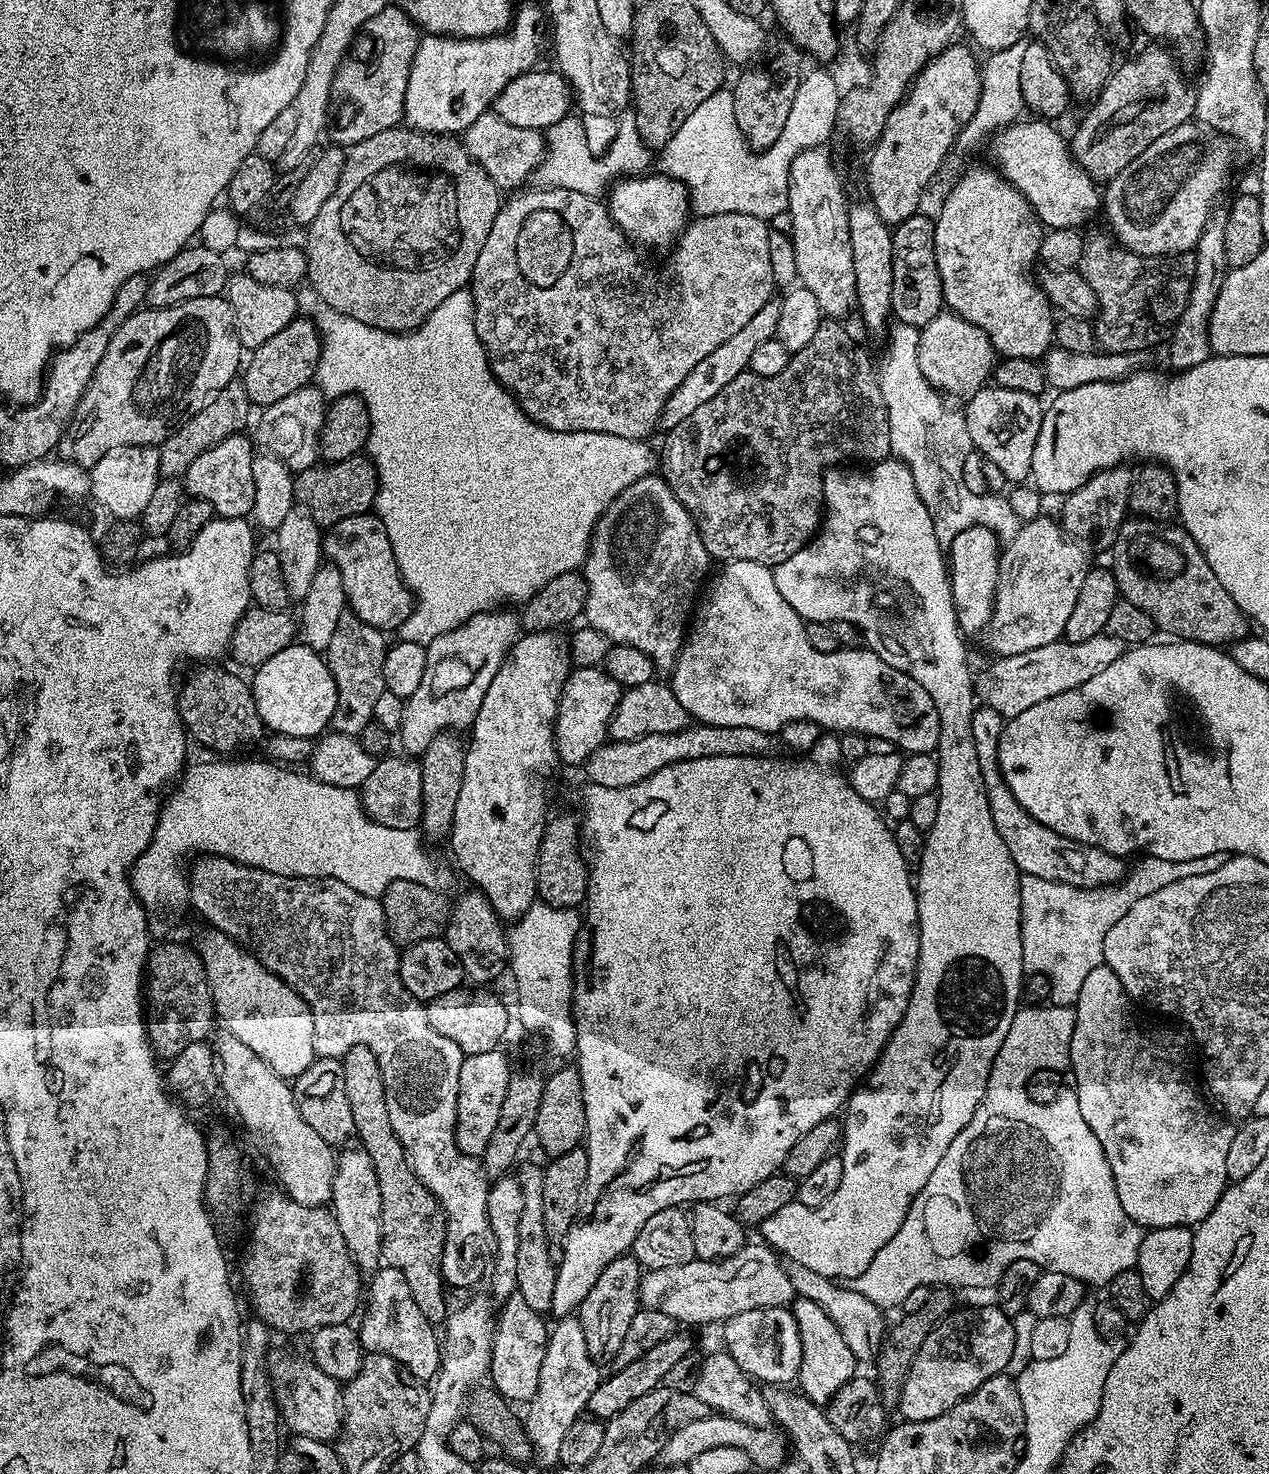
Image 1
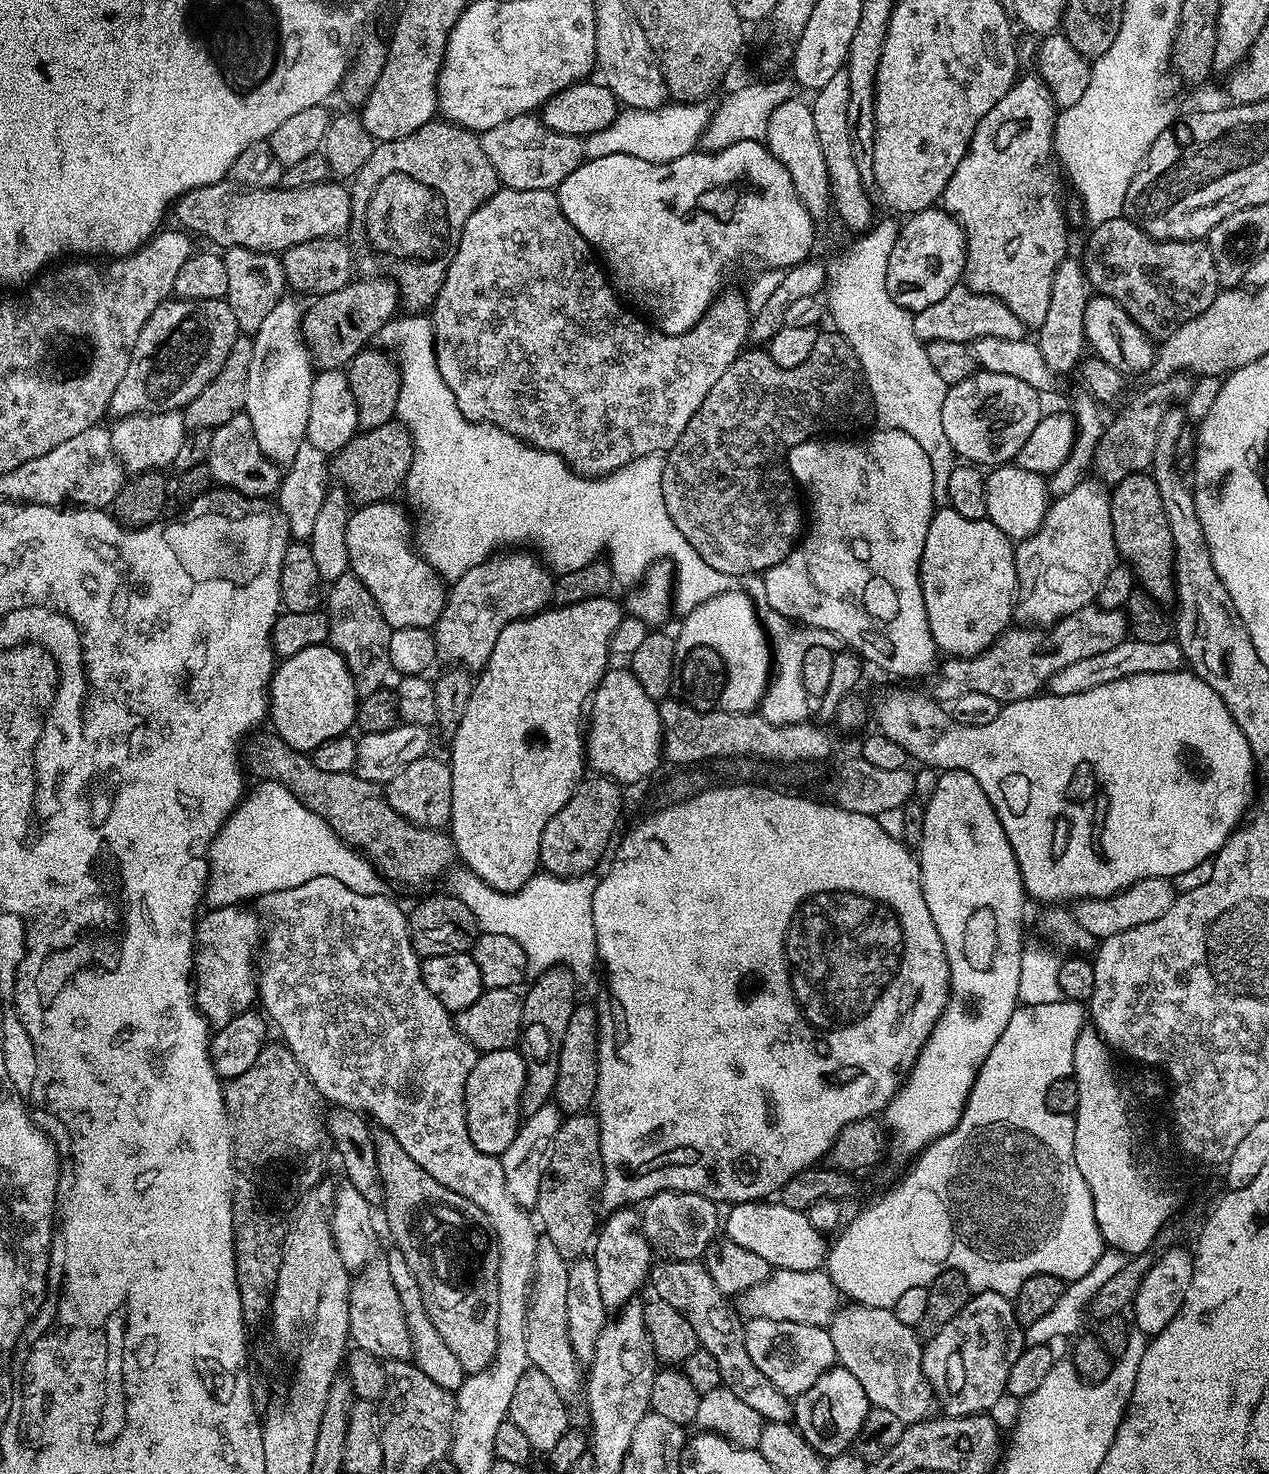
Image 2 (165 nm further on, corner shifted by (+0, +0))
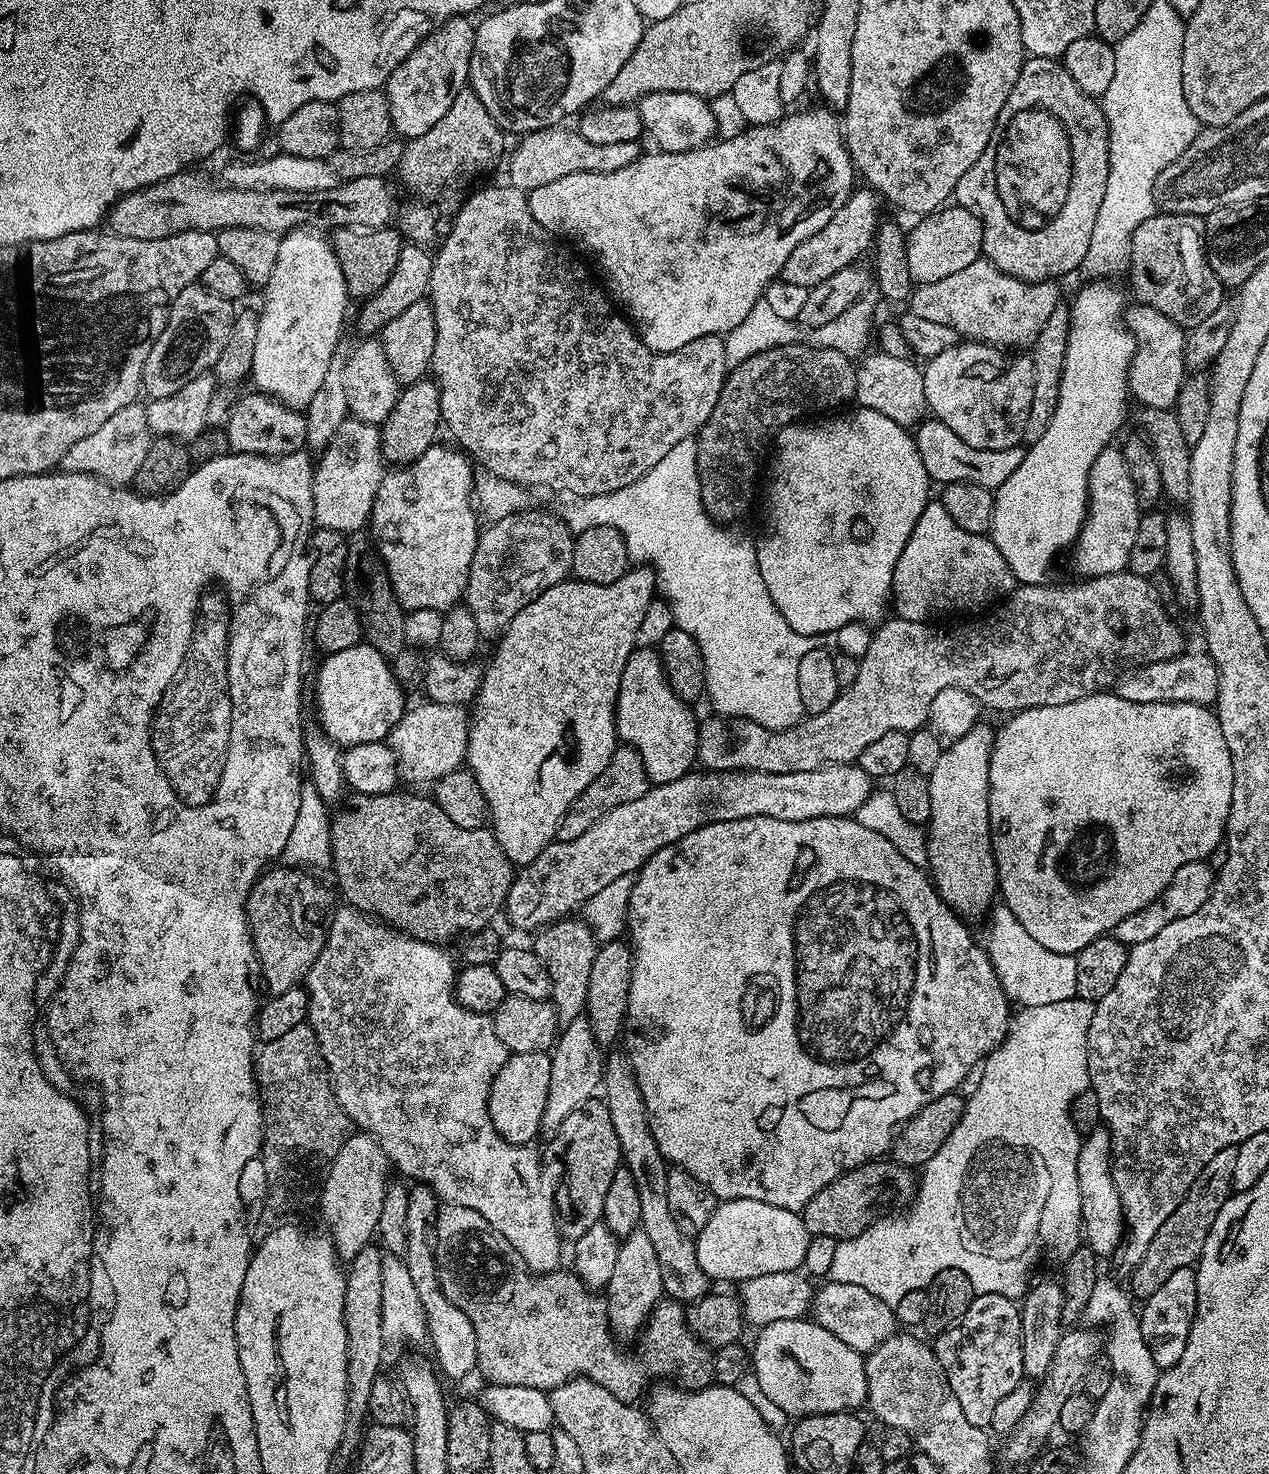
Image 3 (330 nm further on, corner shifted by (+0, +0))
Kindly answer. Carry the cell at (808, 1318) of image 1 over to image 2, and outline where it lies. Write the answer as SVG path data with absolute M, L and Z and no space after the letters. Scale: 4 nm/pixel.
M834 1366L822 1374L822 1378L818 1378L810 1390L795 1397L794 1427L819 1456L837 1456L855 1445L857 1437L866 1428L869 1411L866 1390L862 1390L858 1378L854 1378L850 1370Z

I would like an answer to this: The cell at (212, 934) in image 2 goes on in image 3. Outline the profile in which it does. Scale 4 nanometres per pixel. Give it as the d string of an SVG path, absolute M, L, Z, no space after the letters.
M272 866L257 878L248 895L252 947L256 949L258 976L264 979L268 996L286 994L286 990L297 987L324 945L325 929L308 921L308 907L326 903L328 892L312 876L311 871L295 866Z

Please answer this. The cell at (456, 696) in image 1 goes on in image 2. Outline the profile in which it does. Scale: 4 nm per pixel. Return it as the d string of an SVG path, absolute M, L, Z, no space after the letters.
M501 550L451 581L448 600L434 625L436 655L441 661L469 670L483 668L507 624L535 616L553 603L552 569L539 555L524 551L528 550Z

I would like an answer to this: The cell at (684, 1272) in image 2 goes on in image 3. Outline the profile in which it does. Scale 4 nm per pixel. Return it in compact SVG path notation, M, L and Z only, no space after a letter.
M616 1050L613 1056L607 1057L602 1081L602 1099L610 1110L614 1134L618 1134L623 1167L628 1168L630 1174L634 1174L634 1182L638 1186L638 1202L642 1210L640 1228L654 1245L654 1254L658 1254L658 1266L662 1266L664 1296L681 1302L700 1300L703 1296L709 1295L710 1281L702 1266L698 1266L696 1261L693 1237L682 1234L682 1230L678 1230L678 1222L674 1222L674 1214L670 1214L670 1201L666 1199L670 1165L658 1150L652 1128L648 1125L648 1112L644 1109L640 1087L636 1084L632 1067L623 1051Z

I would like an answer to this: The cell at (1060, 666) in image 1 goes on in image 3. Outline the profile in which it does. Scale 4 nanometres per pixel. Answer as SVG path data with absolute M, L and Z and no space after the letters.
M1185 650L1169 660L1150 662L1143 664L1141 668L1131 669L1115 681L1115 695L1130 702L1190 702L1205 706L1215 705L1220 675L1212 657L1200 652Z

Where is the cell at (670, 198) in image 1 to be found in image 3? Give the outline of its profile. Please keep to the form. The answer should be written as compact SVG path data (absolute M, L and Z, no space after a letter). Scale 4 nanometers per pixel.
M827 106L819 107L812 108L809 112L796 112L793 116L785 115L775 124L757 124L738 137L709 142L703 148L685 152L652 150L649 156L648 153L642 154L637 160L630 162L630 166L622 166L622 170L566 174L566 178L546 182L546 186L538 186L527 193L530 214L553 236L569 236L570 239L577 240L582 247L588 248L589 254L596 259L596 264L600 267L599 279L607 295L615 301L619 311L635 325L641 342L651 352L682 350L682 346L694 342L694 338L727 334L734 330L734 326L738 326L738 322L742 322L742 318L746 318L746 314L750 314L750 310L762 299L764 289L779 277L786 258L790 258L790 254L794 254L794 250L799 244L806 242L810 234L818 234L818 230L822 230L822 226L826 226L826 222L834 218L836 211L848 201L848 197L854 191L854 165L848 153L848 146L844 142L841 121L833 109Z

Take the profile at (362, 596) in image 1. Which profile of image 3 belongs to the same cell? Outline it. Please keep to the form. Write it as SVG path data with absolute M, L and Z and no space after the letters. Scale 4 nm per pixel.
M434 443L412 464L397 467L382 478L370 517L375 551L384 563L396 601L408 612L438 610L443 614L463 601L470 578L470 562L474 562L474 550L482 531L481 525L476 525L473 463L463 451L443 448L441 444Z

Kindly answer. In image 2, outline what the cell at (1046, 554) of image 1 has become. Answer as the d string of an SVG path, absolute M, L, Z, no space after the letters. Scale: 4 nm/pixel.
M1087 478L1070 494L1053 499L1044 521L1034 534L1015 545L1016 603L1014 616L1028 626L1051 626L1064 616L1089 607L1095 601L1106 574L1116 567L1118 553L1114 542L1114 526L1110 522L1110 492L1099 479Z

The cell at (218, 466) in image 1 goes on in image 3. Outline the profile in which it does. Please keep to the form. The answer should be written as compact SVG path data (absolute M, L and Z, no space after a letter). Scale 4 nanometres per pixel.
M259 390L241 395L233 406L233 413L226 427L228 447L232 452L251 456L289 456L307 445L304 412L278 404Z

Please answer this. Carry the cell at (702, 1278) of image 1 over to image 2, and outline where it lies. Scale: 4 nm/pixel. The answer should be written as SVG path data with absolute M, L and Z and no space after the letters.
M777 1268L769 1271L768 1277L758 1282L758 1286L750 1286L750 1290L735 1297L734 1307L745 1321L798 1322L824 1330L840 1311L842 1297L827 1271Z

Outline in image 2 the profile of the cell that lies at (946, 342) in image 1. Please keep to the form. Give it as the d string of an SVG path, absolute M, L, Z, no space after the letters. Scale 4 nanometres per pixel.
M957 286L946 294L946 298L941 298L939 302L934 302L934 306L926 306L926 310L915 313L912 317L914 322L914 334L922 341L941 340L942 342L958 342L959 344L968 344L978 338L1010 338L1011 340L1021 339L1025 335L1026 329L1022 321L998 298L987 296L981 292L976 292L973 288L967 286Z

